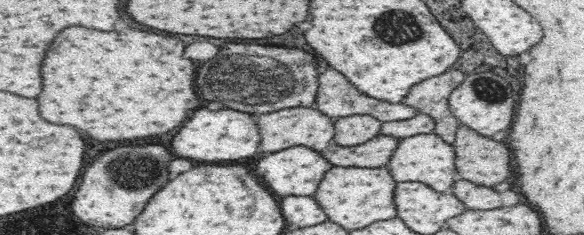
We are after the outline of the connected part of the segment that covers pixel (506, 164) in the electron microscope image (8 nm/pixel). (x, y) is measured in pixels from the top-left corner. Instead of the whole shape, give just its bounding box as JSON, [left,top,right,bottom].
[453,125,513,187]

